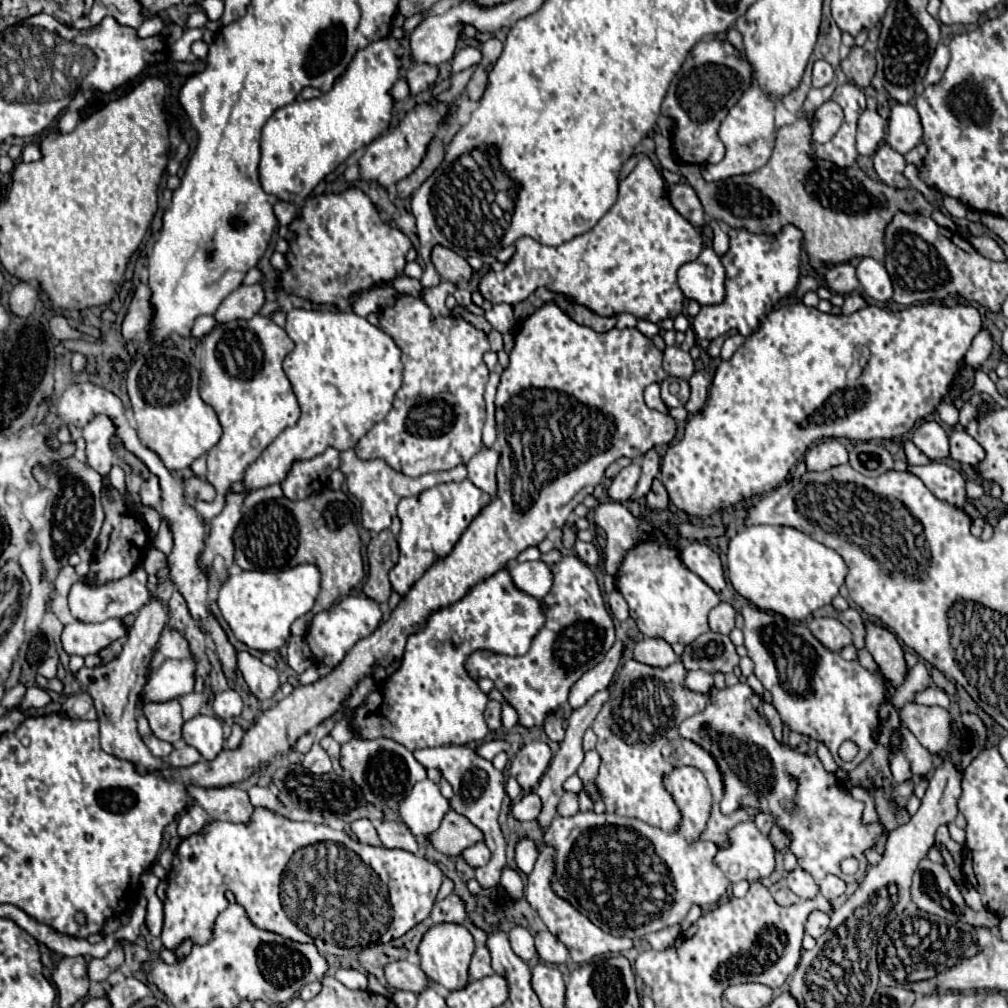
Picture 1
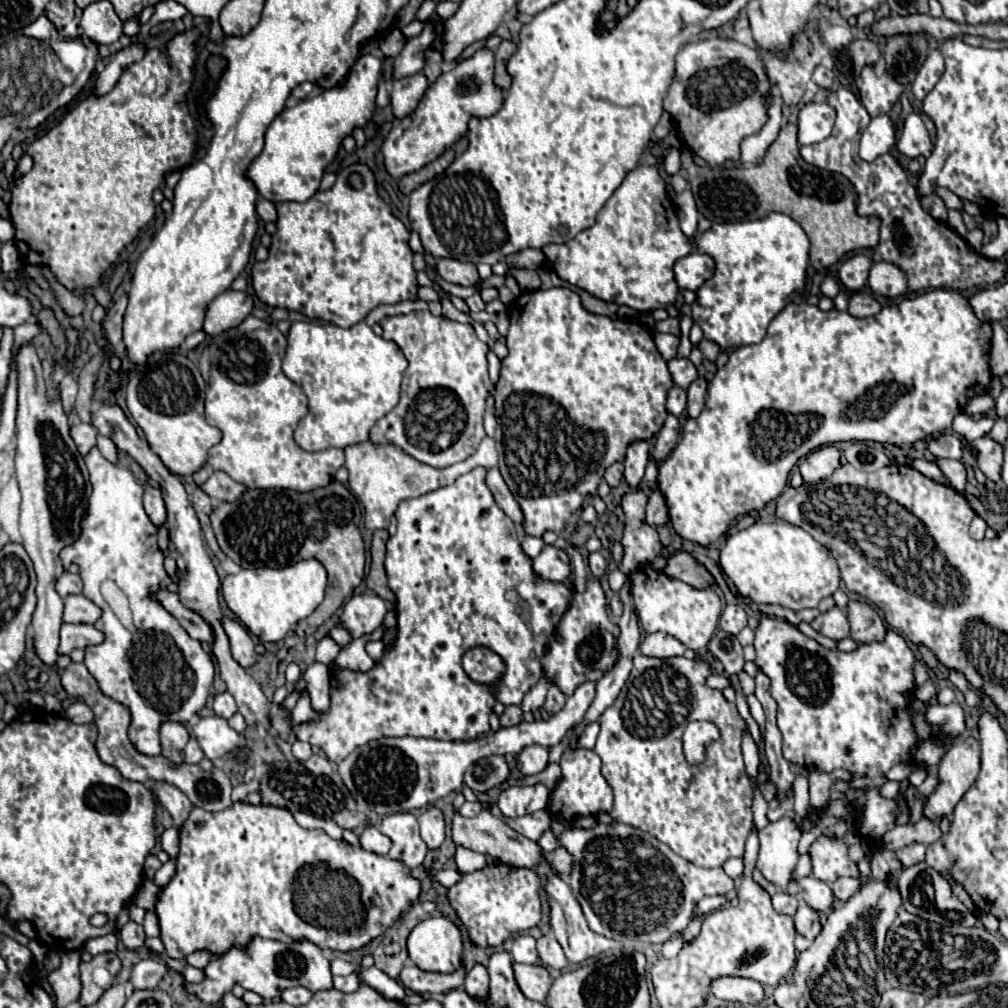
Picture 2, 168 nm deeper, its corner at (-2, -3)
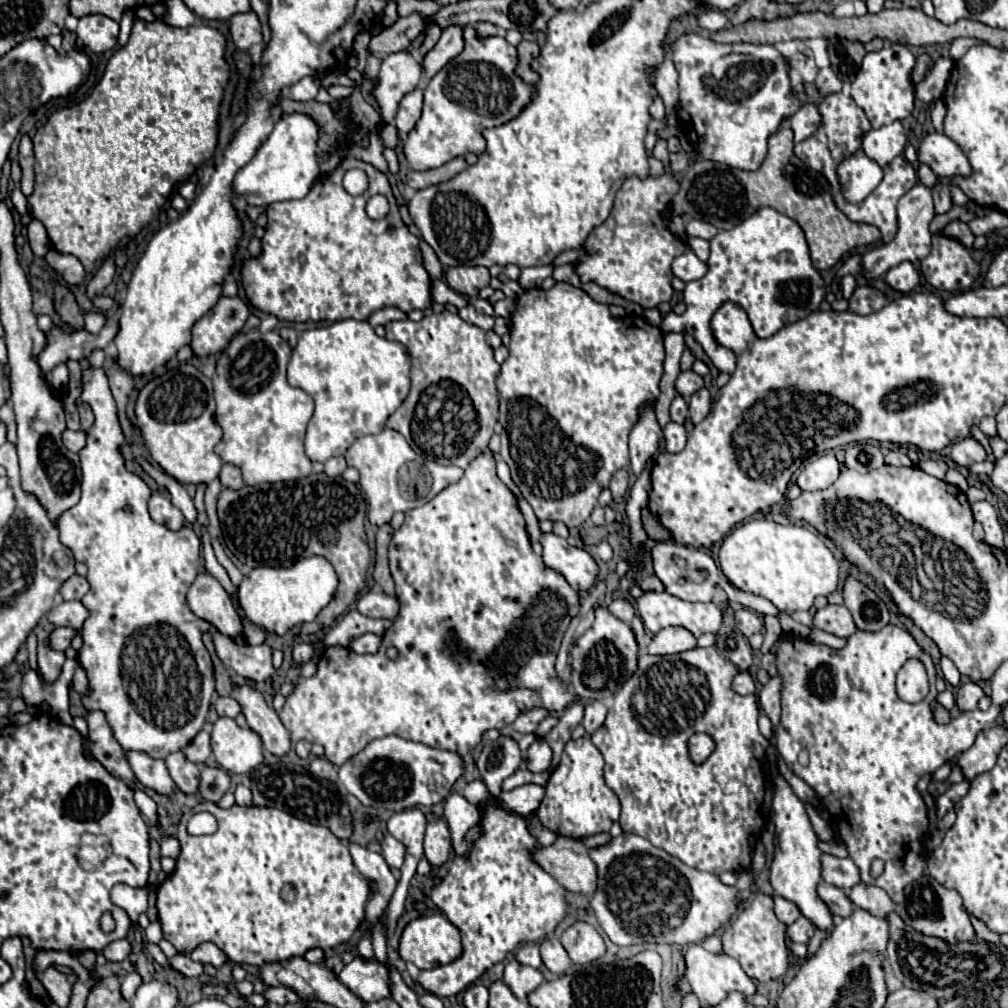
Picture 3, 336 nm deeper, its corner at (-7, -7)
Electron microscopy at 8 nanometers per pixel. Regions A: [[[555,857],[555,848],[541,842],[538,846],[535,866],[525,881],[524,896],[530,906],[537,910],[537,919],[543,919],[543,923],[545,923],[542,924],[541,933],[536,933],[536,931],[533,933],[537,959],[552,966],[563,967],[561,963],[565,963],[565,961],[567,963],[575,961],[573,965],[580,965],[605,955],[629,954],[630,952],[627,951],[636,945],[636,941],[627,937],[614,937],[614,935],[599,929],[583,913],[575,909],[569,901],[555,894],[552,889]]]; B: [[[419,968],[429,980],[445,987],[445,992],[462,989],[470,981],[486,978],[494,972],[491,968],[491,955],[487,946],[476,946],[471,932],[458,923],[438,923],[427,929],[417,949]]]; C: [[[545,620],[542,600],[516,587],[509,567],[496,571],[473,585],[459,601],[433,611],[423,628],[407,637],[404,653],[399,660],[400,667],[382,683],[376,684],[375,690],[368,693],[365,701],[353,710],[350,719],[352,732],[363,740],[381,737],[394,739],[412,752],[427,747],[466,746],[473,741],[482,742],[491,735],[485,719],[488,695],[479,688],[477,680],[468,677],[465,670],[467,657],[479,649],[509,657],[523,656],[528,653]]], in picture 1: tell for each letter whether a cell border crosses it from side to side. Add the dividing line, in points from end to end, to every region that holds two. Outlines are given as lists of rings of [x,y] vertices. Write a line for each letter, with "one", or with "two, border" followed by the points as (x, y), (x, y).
A: two, border (543, 927), (566, 948), (569, 960)
B: two, border (476, 946), (467, 968), (467, 977), (470, 980)
C: one

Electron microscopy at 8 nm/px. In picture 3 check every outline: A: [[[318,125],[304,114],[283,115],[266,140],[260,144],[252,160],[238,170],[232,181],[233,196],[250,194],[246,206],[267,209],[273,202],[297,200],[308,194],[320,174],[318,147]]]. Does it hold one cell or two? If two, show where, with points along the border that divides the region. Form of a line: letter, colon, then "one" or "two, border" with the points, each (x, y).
A: one

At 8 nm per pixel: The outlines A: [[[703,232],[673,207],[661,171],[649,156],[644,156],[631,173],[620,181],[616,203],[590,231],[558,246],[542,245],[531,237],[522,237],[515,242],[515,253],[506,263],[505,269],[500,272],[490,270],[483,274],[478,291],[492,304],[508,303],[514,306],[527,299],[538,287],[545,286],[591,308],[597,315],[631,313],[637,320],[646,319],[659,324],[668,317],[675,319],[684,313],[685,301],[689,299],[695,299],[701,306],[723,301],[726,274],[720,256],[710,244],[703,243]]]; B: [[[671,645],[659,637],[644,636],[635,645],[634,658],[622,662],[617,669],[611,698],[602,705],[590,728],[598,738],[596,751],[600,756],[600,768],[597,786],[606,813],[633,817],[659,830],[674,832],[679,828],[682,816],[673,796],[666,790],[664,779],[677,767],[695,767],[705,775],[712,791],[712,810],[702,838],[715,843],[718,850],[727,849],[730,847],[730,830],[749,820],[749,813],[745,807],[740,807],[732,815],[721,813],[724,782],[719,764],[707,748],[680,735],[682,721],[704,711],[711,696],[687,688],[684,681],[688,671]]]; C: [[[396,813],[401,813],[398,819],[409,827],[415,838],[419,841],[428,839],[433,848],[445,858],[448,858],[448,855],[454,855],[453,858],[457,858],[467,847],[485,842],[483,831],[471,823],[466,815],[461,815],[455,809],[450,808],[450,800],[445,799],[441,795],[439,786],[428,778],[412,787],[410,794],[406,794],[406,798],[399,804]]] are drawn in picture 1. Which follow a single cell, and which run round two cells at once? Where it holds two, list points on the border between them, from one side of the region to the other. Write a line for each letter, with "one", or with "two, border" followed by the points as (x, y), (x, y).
A: two, border (705, 244), (694, 259), (685, 262), (677, 270), (677, 284), (686, 300)
B: two, border (634, 658), (652, 666), (661, 667), (678, 660)
C: two, border (450, 808), (443, 815), (440, 825), (428, 838)

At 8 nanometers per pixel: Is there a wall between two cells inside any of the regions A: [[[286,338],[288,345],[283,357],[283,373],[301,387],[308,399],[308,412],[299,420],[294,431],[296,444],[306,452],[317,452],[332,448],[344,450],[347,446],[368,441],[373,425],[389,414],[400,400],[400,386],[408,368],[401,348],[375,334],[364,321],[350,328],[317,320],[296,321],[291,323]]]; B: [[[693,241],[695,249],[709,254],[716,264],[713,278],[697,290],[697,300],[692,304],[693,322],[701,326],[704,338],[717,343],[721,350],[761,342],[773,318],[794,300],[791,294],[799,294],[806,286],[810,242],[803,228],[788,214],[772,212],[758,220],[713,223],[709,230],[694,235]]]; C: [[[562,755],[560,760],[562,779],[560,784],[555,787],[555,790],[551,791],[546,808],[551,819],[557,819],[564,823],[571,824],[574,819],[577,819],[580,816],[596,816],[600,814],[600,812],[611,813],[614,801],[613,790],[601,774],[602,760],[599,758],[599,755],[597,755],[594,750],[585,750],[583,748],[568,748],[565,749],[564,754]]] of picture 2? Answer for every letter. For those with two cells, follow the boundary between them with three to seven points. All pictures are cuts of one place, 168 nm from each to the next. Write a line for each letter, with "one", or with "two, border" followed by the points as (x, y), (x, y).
A: one
B: one
C: one

